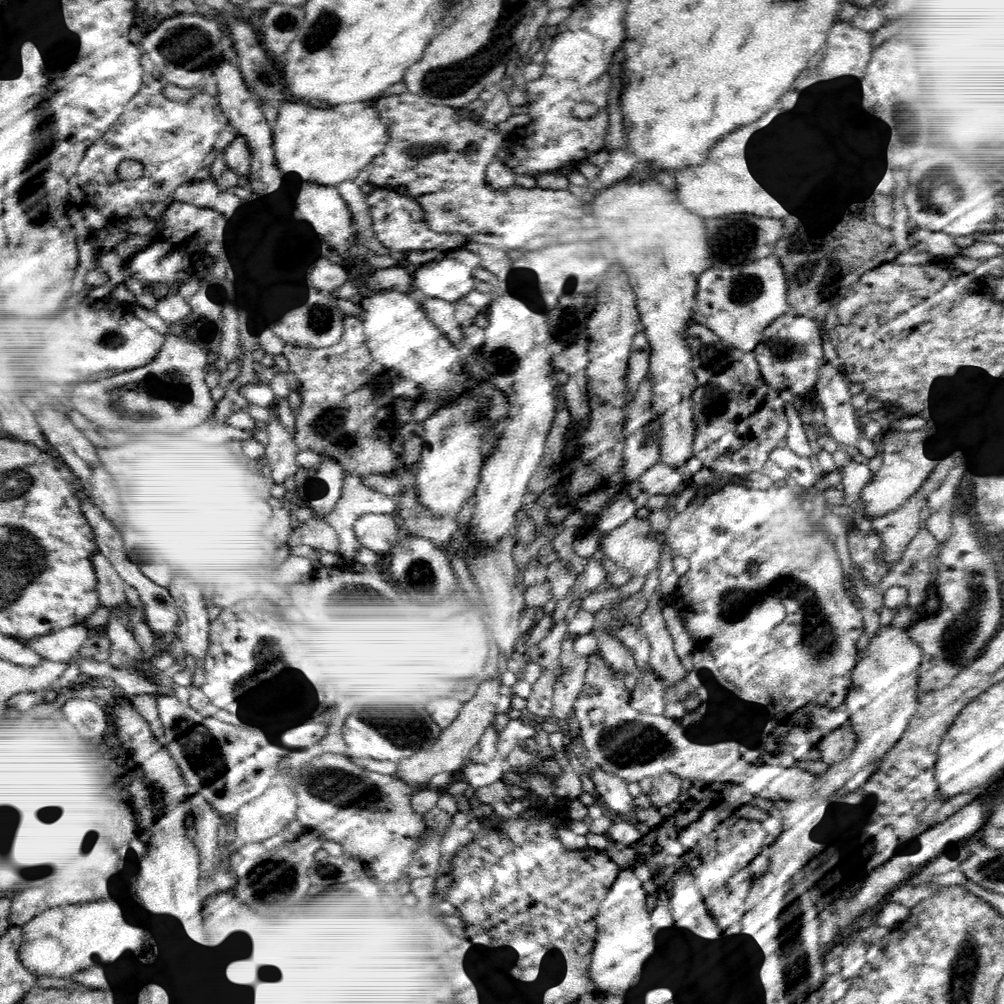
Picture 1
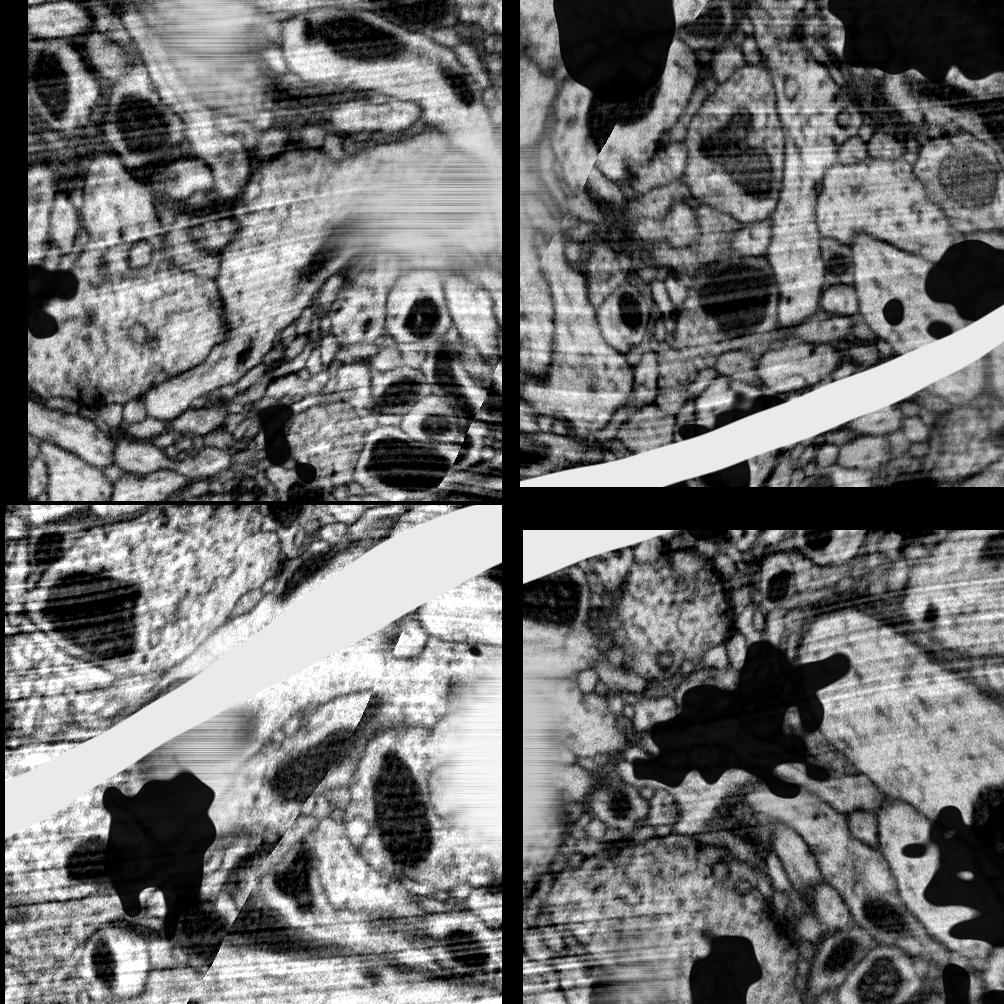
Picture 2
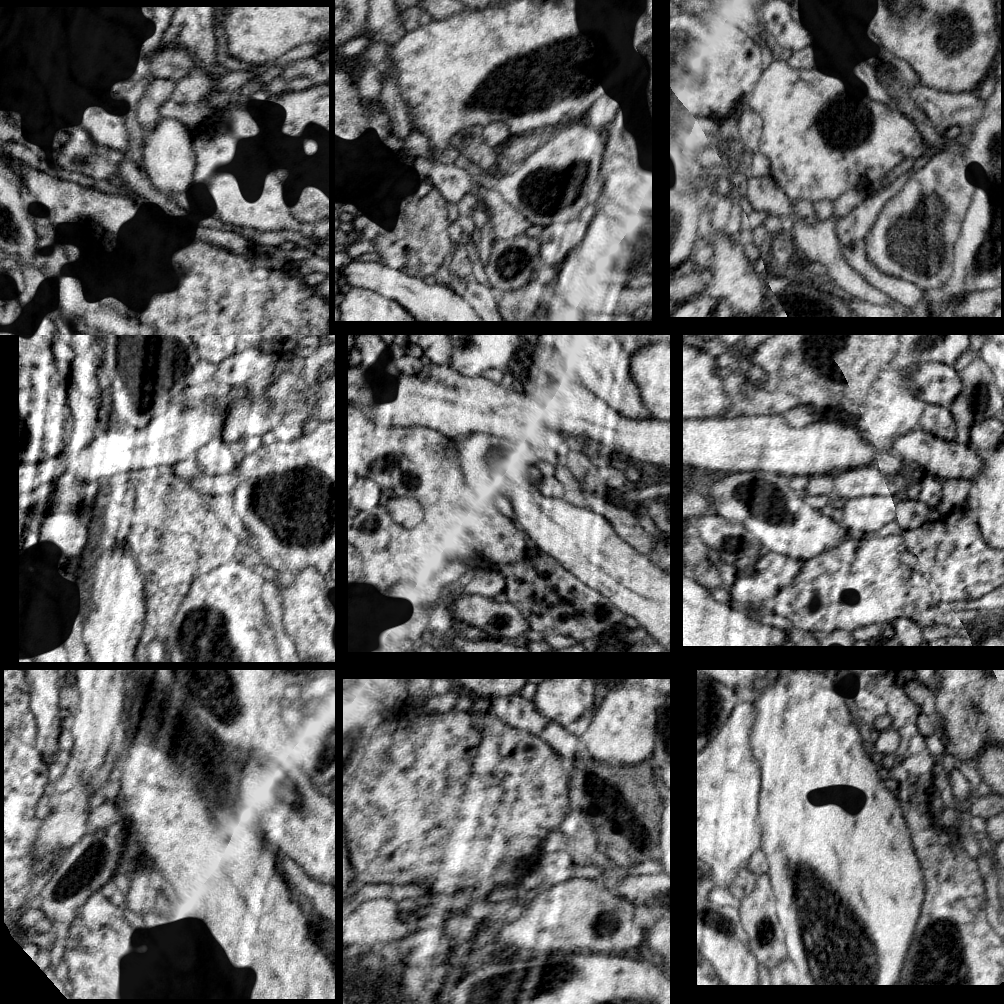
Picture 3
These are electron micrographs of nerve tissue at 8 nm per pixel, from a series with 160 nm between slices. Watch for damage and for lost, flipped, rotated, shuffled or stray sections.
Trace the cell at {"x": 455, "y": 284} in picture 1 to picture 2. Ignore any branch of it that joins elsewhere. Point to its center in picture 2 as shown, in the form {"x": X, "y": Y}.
{"x": 869, "y": 453}

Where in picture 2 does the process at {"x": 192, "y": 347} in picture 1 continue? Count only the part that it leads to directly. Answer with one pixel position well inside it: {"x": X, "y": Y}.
{"x": 734, "y": 156}

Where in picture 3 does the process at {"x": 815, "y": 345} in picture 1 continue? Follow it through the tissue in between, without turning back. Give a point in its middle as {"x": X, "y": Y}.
{"x": 561, "y": 698}

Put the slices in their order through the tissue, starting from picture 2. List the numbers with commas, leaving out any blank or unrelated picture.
2, 3, 1

